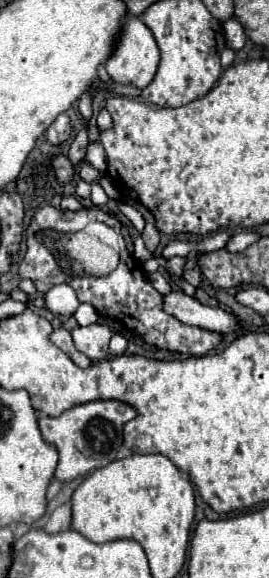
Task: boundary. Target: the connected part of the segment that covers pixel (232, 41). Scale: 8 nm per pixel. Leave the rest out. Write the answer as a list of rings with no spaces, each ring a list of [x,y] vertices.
[[[229,18],[225,24],[223,24],[223,30],[225,30],[225,42],[231,50],[241,50],[247,36],[245,36],[245,30],[241,26],[241,22],[237,18]]]

